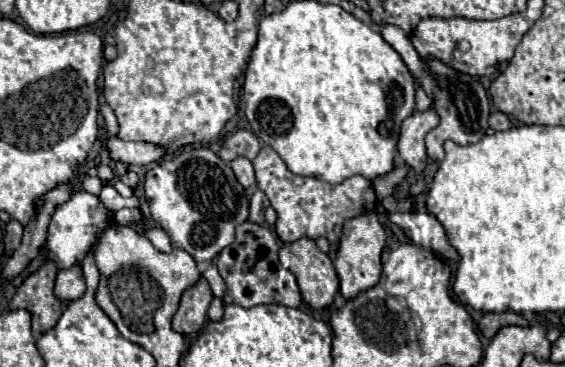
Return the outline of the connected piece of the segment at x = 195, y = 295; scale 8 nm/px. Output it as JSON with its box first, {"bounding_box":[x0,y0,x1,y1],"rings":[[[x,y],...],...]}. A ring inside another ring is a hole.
{"bounding_box":[172,280,212,334],"rings":[[[200,280],[196,286],[184,292],[180,308],[172,318],[172,330],[178,334],[198,334],[206,324],[206,312],[212,300],[212,290],[206,280]]]}

